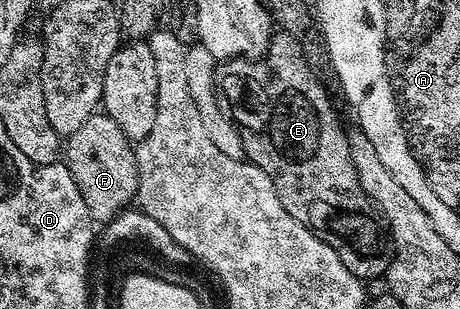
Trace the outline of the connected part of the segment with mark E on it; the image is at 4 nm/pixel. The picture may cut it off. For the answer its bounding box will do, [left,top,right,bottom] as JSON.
[216,30,392,280]

